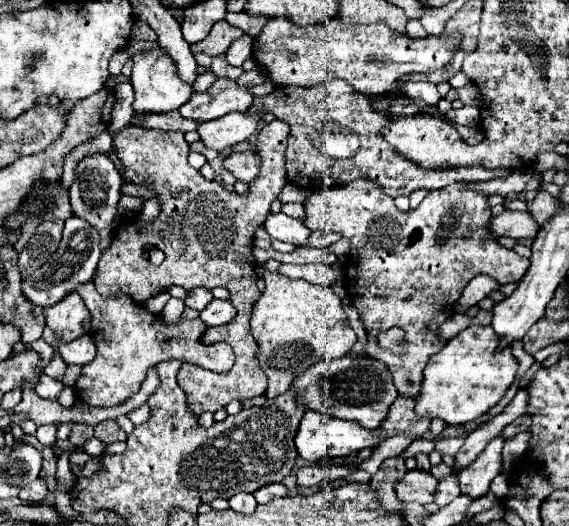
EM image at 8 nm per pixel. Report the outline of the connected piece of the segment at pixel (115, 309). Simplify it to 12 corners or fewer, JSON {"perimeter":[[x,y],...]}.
{"perimeter":[[79,286],[91,314],[93,362],[75,396],[91,408],[125,402],[147,368],[177,358],[227,372],[207,326],[167,326],[125,294]]}

